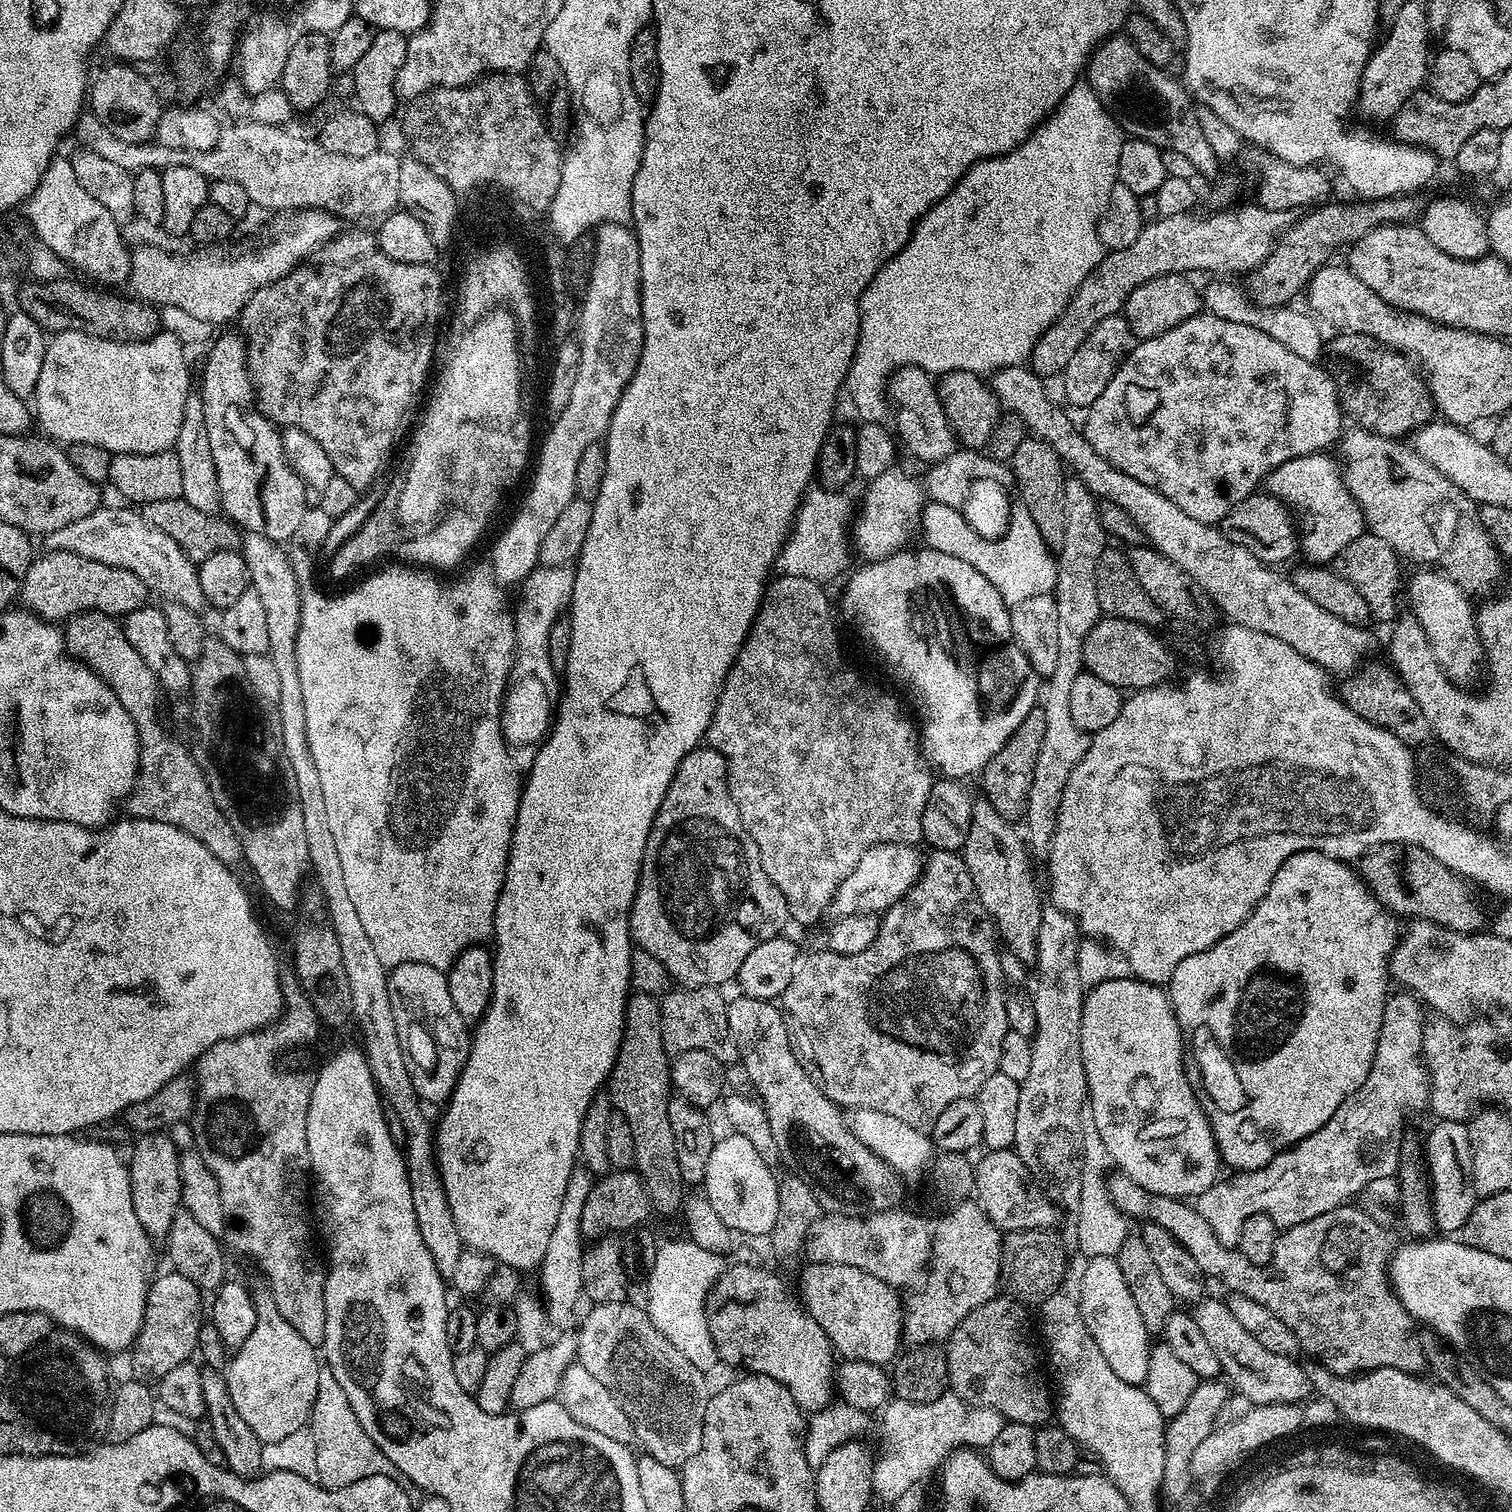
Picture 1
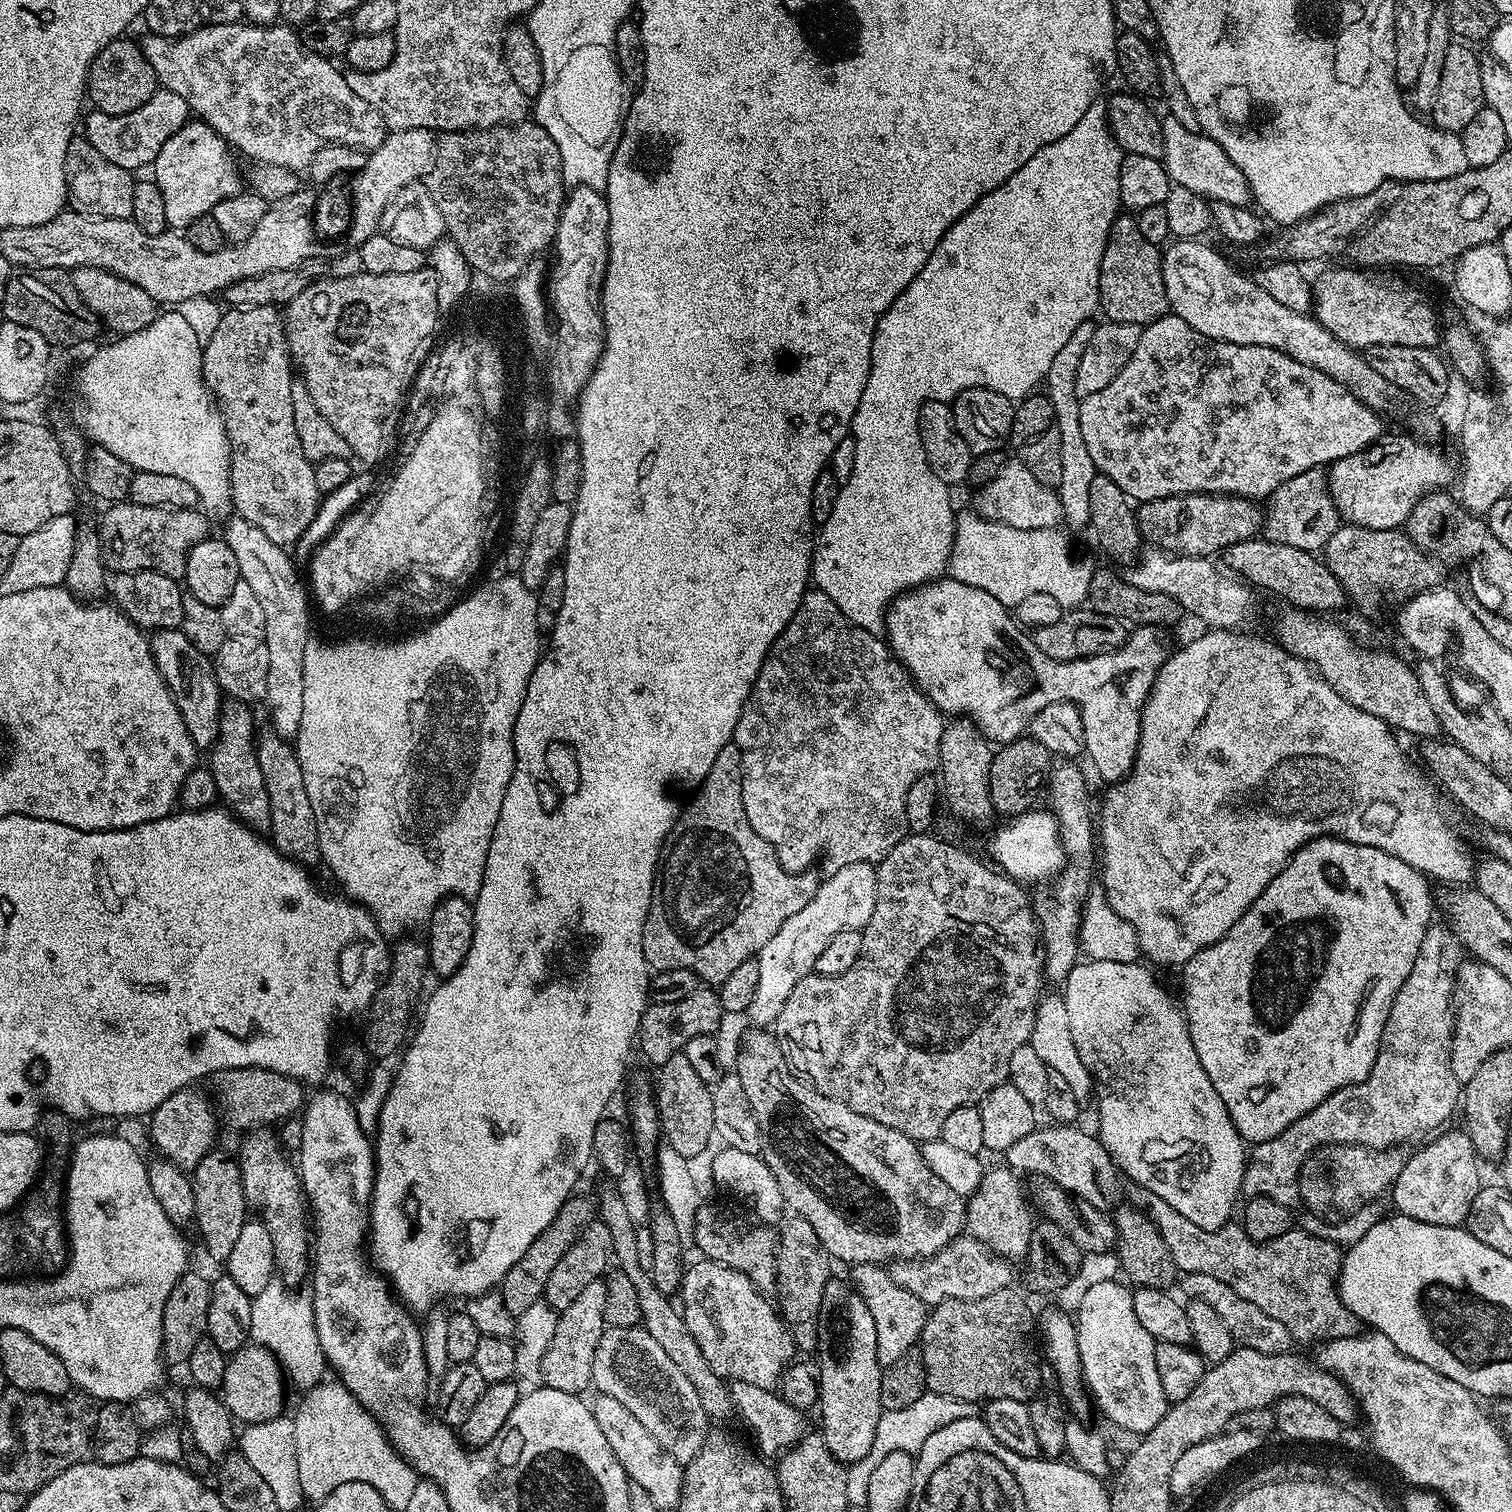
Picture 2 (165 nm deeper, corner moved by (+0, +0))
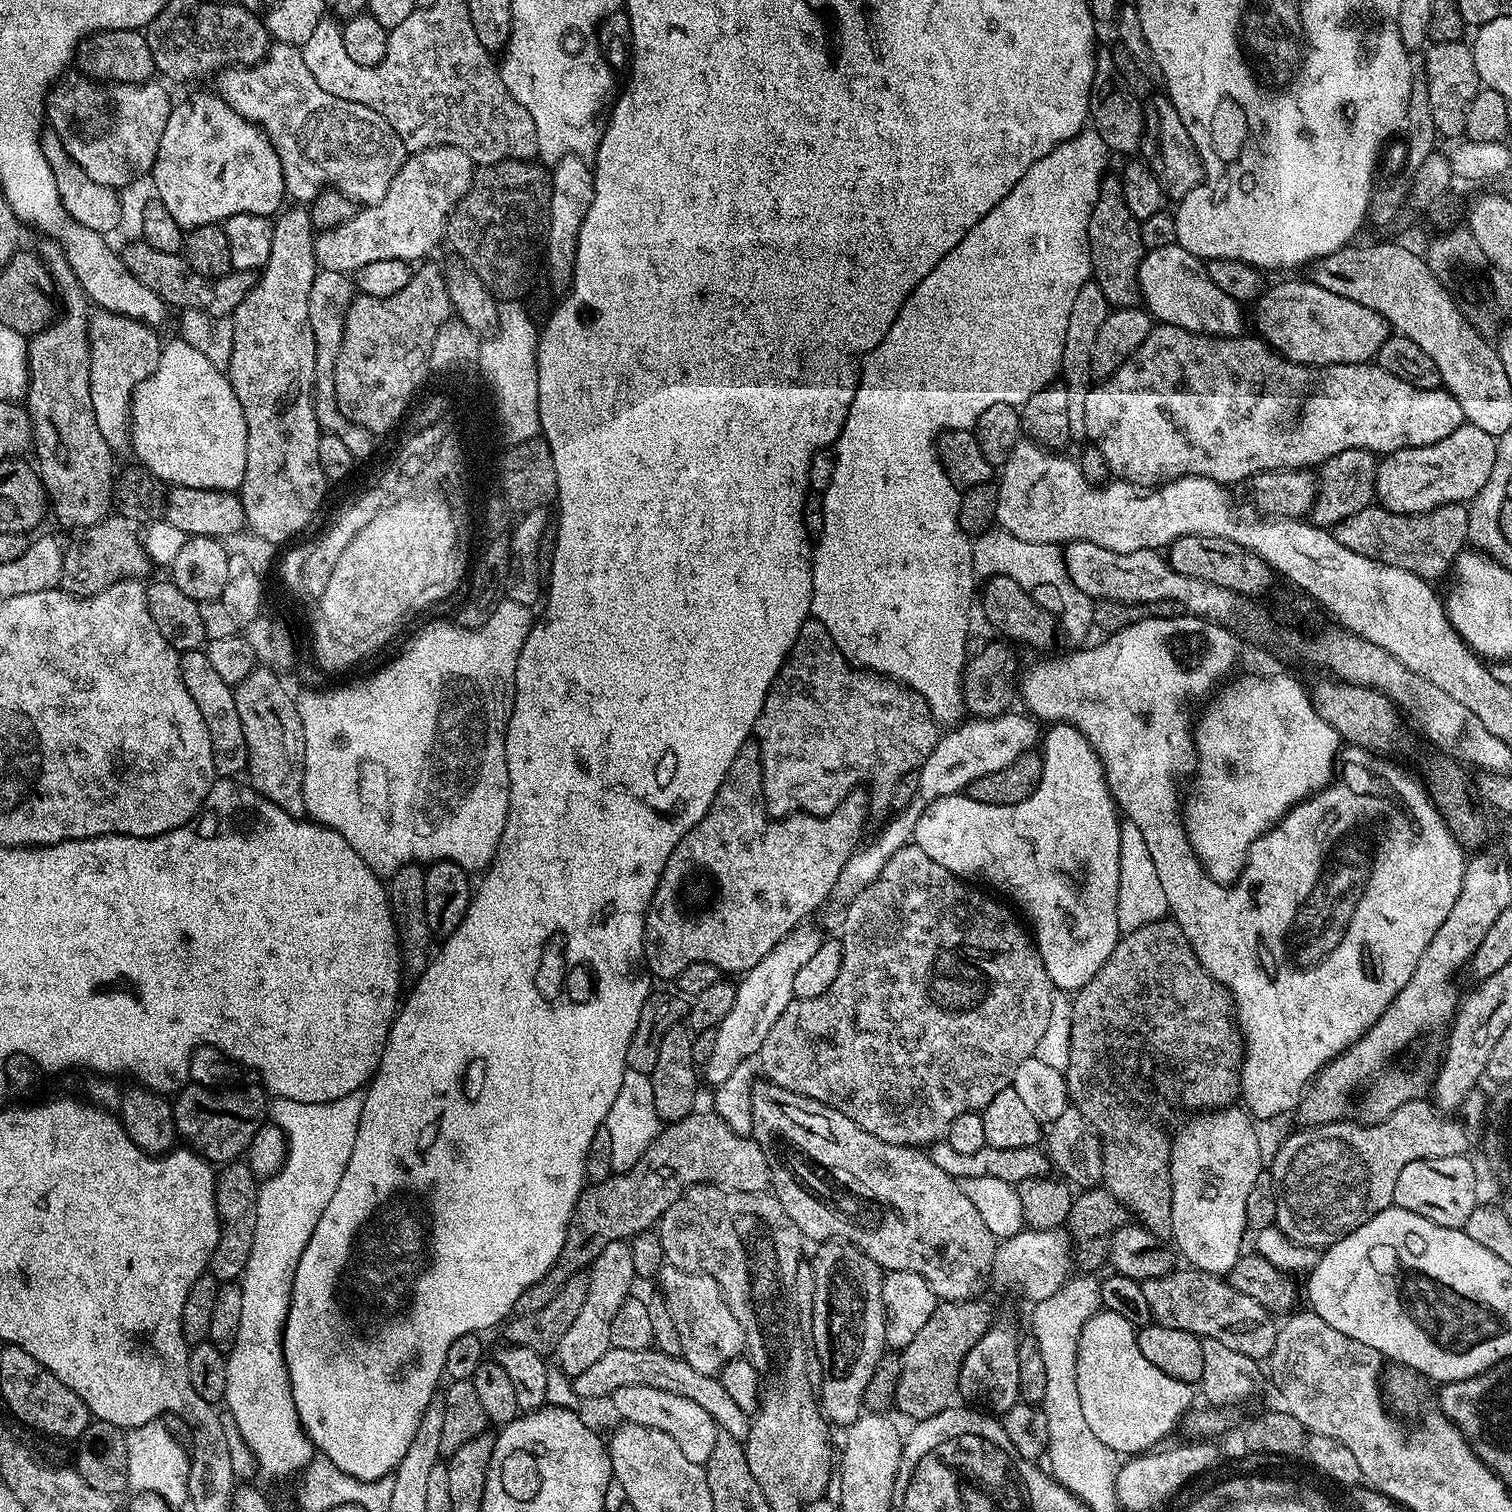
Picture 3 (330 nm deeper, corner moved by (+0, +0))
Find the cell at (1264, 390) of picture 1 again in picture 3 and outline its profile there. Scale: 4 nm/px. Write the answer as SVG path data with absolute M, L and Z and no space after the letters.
M1157 323L1152 329L1152 333L1142 342L1142 346L1138 346L1138 350L1134 350L1134 354L1130 354L1130 358L1126 358L1126 362L1122 362L1122 366L1118 366L1118 370L1114 370L1114 374L1103 377L1099 382L1093 383L1092 389L1086 394L1086 437L1094 446L1098 446L1098 450L1102 450L1102 458L1106 458L1106 466L1109 473L1115 479L1125 480L1127 484L1137 486L1159 486L1168 484L1172 480L1177 480L1183 476L1201 476L1202 478L1210 478L1214 482L1225 486L1233 486L1232 484L1240 484L1251 481L1254 474L1259 472L1279 472L1281 468L1302 468L1305 470L1315 469L1317 466L1327 462L1330 458L1334 458L1334 454L1342 454L1342 450L1354 450L1361 448L1367 452L1375 452L1377 454L1387 454L1389 452L1397 452L1399 448L1413 448L1414 446L1430 446L1434 442L1442 442L1442 438L1446 438L1446 434L1454 434L1454 430L1458 430L1458 426L1465 423L1464 415L1462 414L1462 406L1458 406L1458 402L1450 393L1444 391L1443 387L1435 388L1434 390L1422 390L1410 386L1406 382L1402 382L1402 378L1394 378L1394 374L1390 374L1386 370L1382 370L1380 365L1375 362L1366 364L1330 364L1326 368L1321 368L1319 371L1315 367L1306 364L1295 364L1290 362L1279 352L1275 352L1273 348L1269 348L1263 340L1255 335L1241 334L1238 336L1204 336L1200 332L1191 332L1190 330L1182 330L1178 326L1170 326L1169 324Z

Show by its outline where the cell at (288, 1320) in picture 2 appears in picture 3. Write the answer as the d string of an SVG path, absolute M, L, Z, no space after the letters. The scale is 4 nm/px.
M363 1091L351 1092L346 1094L346 1098L321 1104L279 1098L273 1099L270 1104L271 1123L284 1132L287 1152L281 1168L273 1176L267 1177L256 1193L254 1246L250 1246L250 1262L246 1262L244 1275L238 1281L242 1290L242 1318L238 1325L238 1338L226 1353L228 1369L226 1394L223 1399L223 1403L228 1404L227 1415L230 1420L232 1415L232 1420L236 1423L237 1434L252 1451L252 1456L264 1476L295 1477L314 1456L312 1441L304 1435L304 1427L300 1425L298 1410L294 1406L290 1390L288 1364L284 1360L284 1323L290 1310L292 1283L298 1270L298 1262L302 1258L302 1250L306 1250L306 1242L310 1242L310 1234L314 1234L314 1226L318 1226L322 1210L326 1210L330 1198L334 1198L334 1190L338 1190L338 1182L342 1182L342 1174L346 1174L346 1162L350 1162L350 1154L354 1154L354 1138L358 1134L363 1105Z

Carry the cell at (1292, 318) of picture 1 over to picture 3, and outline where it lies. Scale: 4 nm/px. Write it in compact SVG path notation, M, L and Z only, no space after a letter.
M1178 243L1147 249L1140 260L1138 282L1143 307L1153 321L1178 326L1182 330L1200 332L1204 336L1238 336L1245 331L1241 301L1230 298L1230 294L1222 294L1222 290L1218 290L1218 286L1210 282L1205 261L1199 260L1194 254L1190 254L1190 250Z

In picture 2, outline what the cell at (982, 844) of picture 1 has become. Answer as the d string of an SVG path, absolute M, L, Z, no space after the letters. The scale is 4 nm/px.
M952 718L944 725L942 742L940 743L940 763L938 765L938 780L942 785L943 803L948 803L948 808L960 820L968 824L984 824L994 816L992 799L990 798L990 766L994 748L990 741L981 734L976 725L964 718Z

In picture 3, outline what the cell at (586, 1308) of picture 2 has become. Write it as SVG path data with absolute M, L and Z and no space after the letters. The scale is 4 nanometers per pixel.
M615 1240L598 1254L598 1258L592 1263L588 1272L590 1282L590 1294L586 1294L586 1302L582 1302L582 1310L578 1310L578 1318L574 1318L574 1323L570 1330L566 1330L566 1335L562 1337L562 1342L556 1347L554 1353L555 1363L565 1376L571 1378L582 1374L582 1370L594 1366L602 1354L606 1354L612 1347L610 1342L610 1322L614 1322L614 1314L622 1306L624 1300L629 1299L632 1288L632 1280L637 1279L634 1270L634 1261L630 1254L630 1243L628 1240Z

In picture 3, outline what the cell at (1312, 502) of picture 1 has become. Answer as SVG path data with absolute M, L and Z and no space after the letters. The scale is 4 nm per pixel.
M1467 422L1458 426L1454 434L1446 434L1442 442L1434 442L1430 446L1414 446L1399 448L1397 452L1389 452L1376 465L1376 495L1379 507L1398 514L1414 514L1415 512L1433 512L1443 504L1464 504L1472 500L1482 486L1486 486L1486 478L1490 478L1490 469L1494 467L1497 437L1486 434L1486 430L1478 430L1478 426Z

